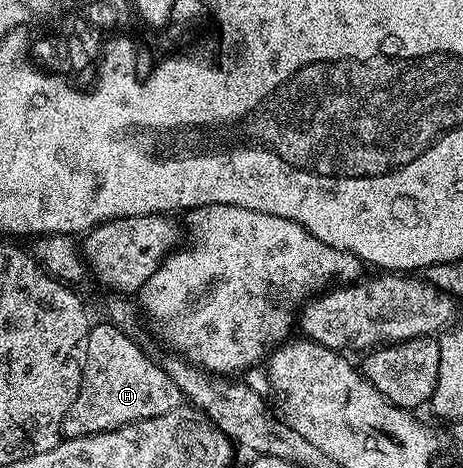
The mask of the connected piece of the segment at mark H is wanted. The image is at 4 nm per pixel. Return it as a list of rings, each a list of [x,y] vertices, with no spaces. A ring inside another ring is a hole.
[[[109,320],[90,327],[81,346],[81,384],[77,400],[69,408],[66,437],[80,438],[116,430],[131,422],[160,418],[180,405],[181,395],[158,361],[154,362],[133,339]],[[77,425],[77,428],[70,426]]]

